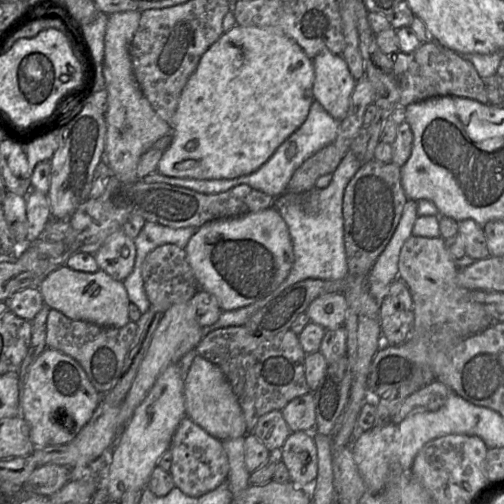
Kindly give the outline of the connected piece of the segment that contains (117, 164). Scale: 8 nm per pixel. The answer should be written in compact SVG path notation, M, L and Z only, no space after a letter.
M141 11L109 15L104 40L103 87L108 94L108 110L104 161L111 176L124 183L139 181L137 167L141 156L161 137L170 133L170 126L154 111L144 96L133 73L130 45L138 29Z

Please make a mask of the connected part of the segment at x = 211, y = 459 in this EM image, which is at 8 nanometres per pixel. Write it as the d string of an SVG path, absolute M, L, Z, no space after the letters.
M184 417L180 421L172 437L169 451L172 454L169 474L175 487L185 495L200 497L226 482L229 463L222 442L210 436L190 418Z

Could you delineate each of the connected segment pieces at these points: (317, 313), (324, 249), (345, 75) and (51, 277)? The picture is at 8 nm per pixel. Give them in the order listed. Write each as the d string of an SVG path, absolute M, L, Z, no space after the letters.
M329 293L316 298L306 310L310 322L325 330L343 326L347 302L343 293Z
M348 150L333 172L330 184L318 191L319 209L316 213L304 212L298 206L297 200L301 199L301 197L297 197L297 194L285 192L275 199L273 207L285 221L293 247L294 263L288 276L273 292L257 302L236 310L222 311L215 323L202 328L202 337L219 328L244 326L255 312L297 282L306 279L340 280L347 276L348 265L344 247L344 221L342 214L343 195L347 184L360 167L361 164L358 159Z
M323 51L313 60L315 78L313 96L336 121L342 121L348 111L350 96L357 81L352 77L341 55Z
M63 265L47 275L38 289L45 305L70 319L116 328L130 322L128 314L130 300L123 282L113 279L102 270L87 273Z

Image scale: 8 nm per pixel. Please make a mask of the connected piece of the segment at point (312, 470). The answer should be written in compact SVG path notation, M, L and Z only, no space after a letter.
M304 431L292 432L280 453L292 484L305 487L314 483L318 473L318 455L312 435Z

